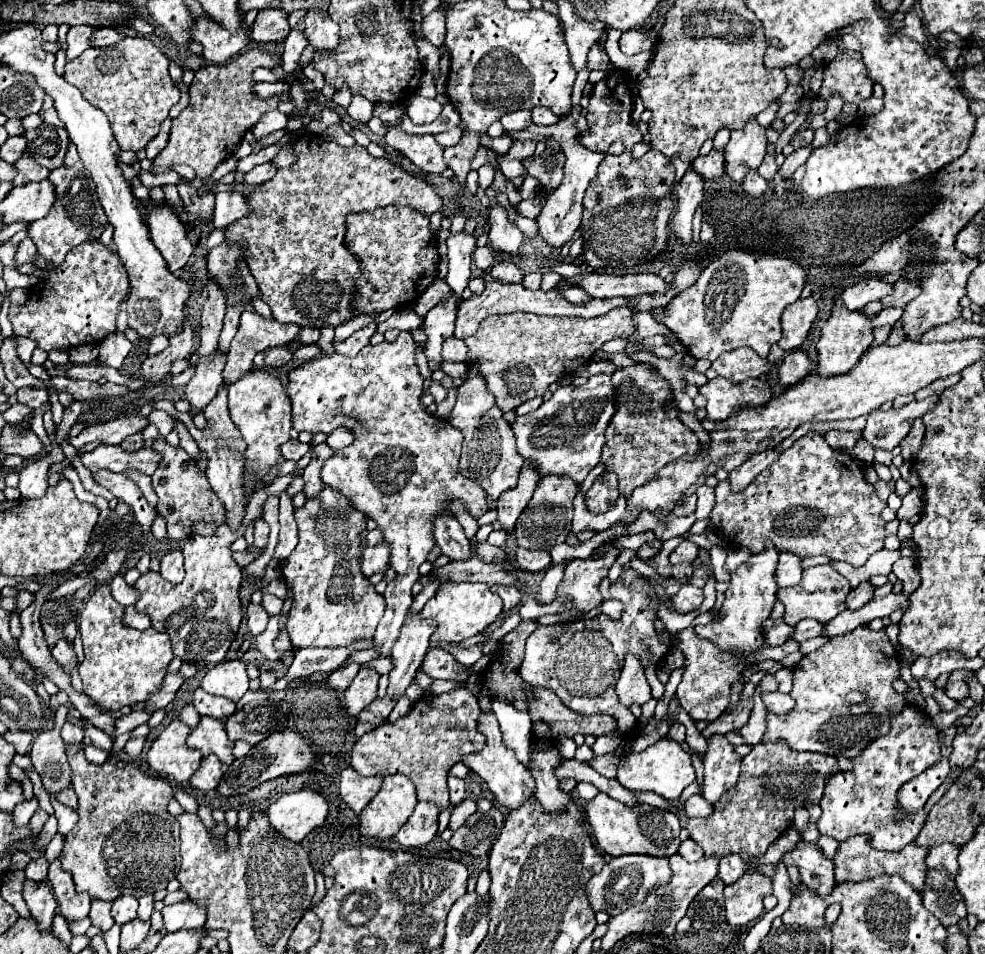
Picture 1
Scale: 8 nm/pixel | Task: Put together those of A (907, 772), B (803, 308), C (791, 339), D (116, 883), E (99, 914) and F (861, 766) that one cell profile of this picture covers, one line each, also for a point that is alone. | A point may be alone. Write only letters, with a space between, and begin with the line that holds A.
A F
B C
D
E

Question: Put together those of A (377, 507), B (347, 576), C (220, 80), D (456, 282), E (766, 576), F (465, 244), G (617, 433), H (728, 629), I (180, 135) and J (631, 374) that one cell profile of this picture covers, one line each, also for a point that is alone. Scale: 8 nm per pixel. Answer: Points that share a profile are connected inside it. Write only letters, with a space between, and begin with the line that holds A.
A
B
C I
D F
E H
G J

